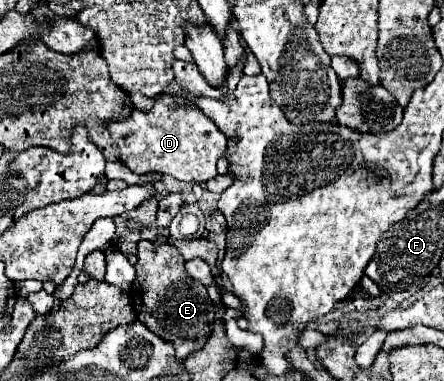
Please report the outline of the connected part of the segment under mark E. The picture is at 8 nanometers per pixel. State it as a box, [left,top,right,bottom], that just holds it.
[129,241,215,361]

